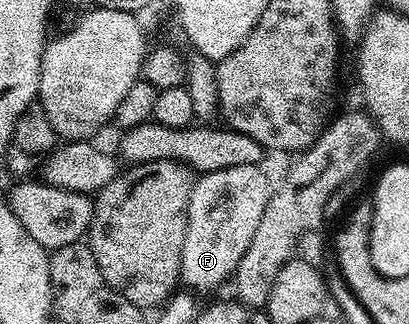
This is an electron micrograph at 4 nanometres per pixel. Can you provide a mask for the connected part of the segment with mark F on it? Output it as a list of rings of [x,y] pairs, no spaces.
[[[235,165],[235,169],[207,171],[194,178],[181,262],[181,283],[190,292],[213,291],[232,280],[271,194],[271,182],[261,170],[260,166]]]

